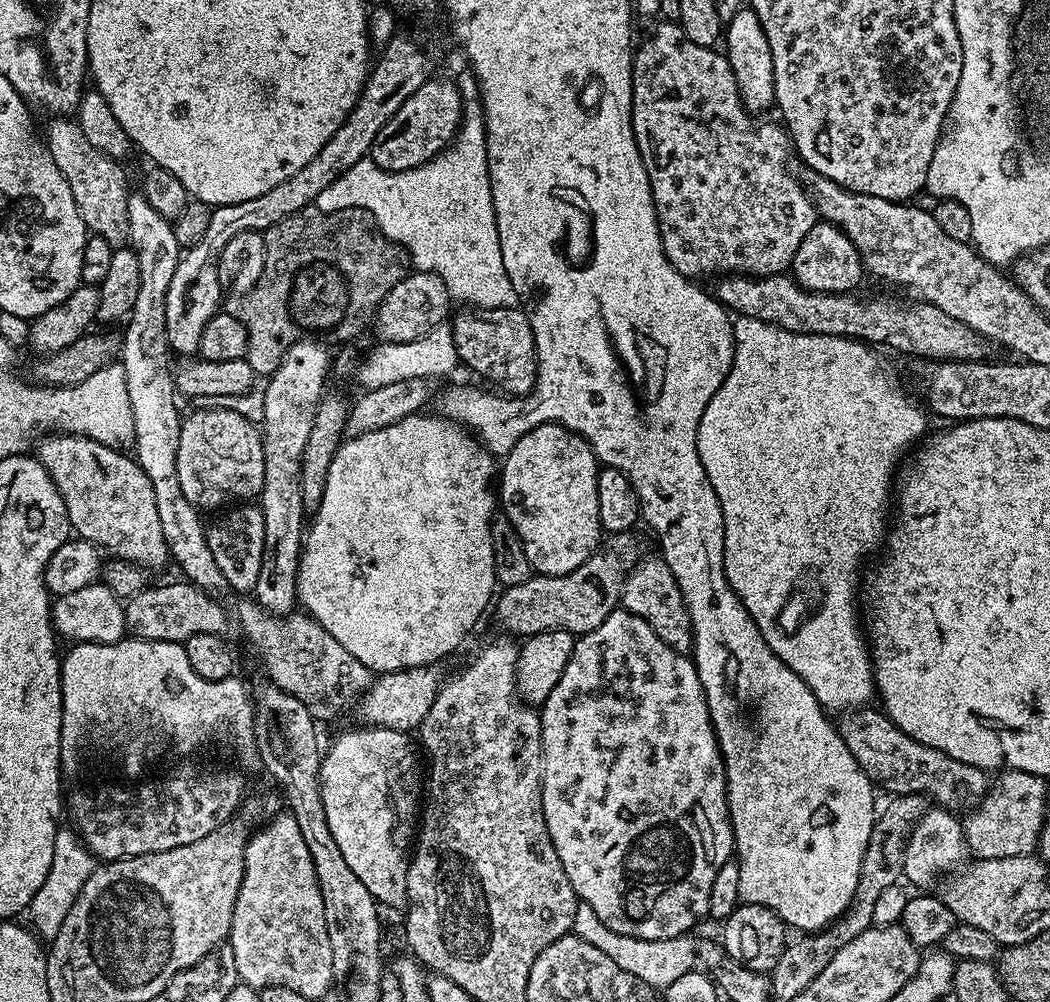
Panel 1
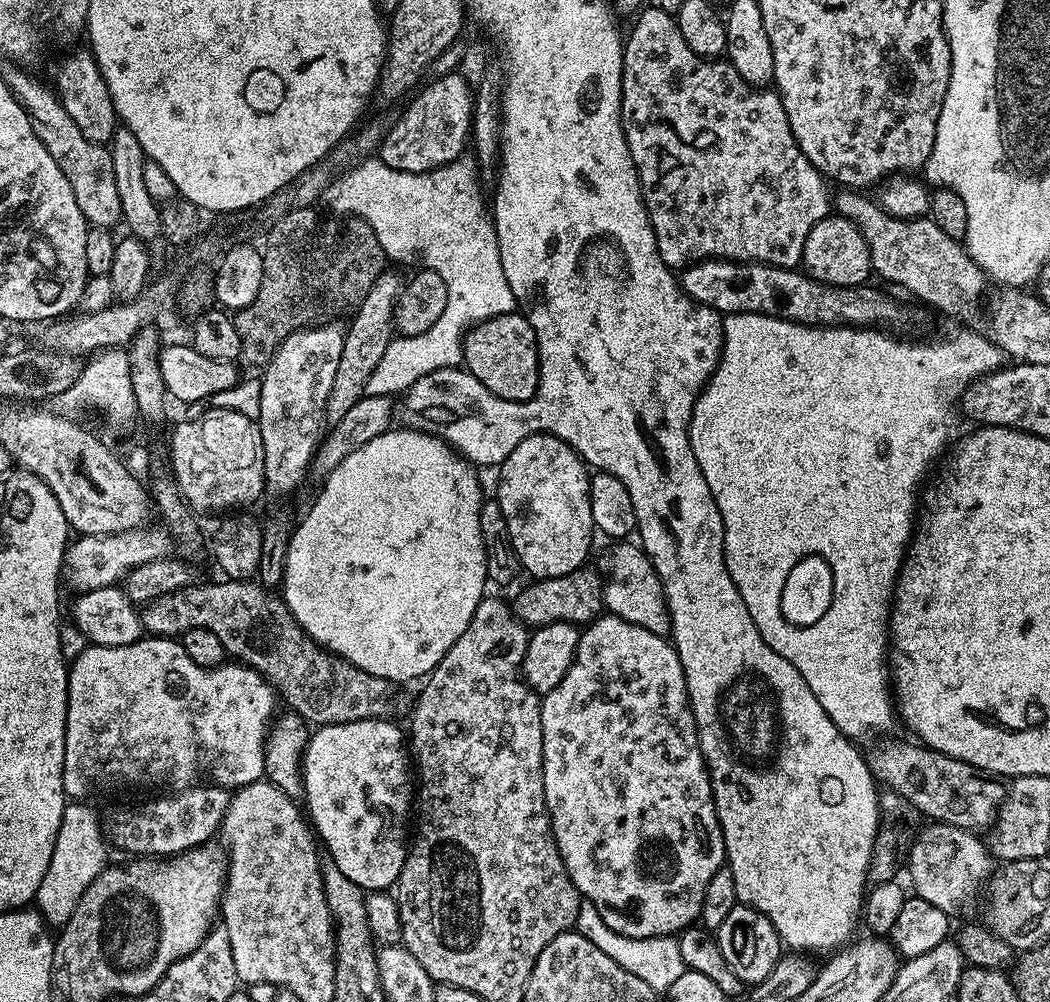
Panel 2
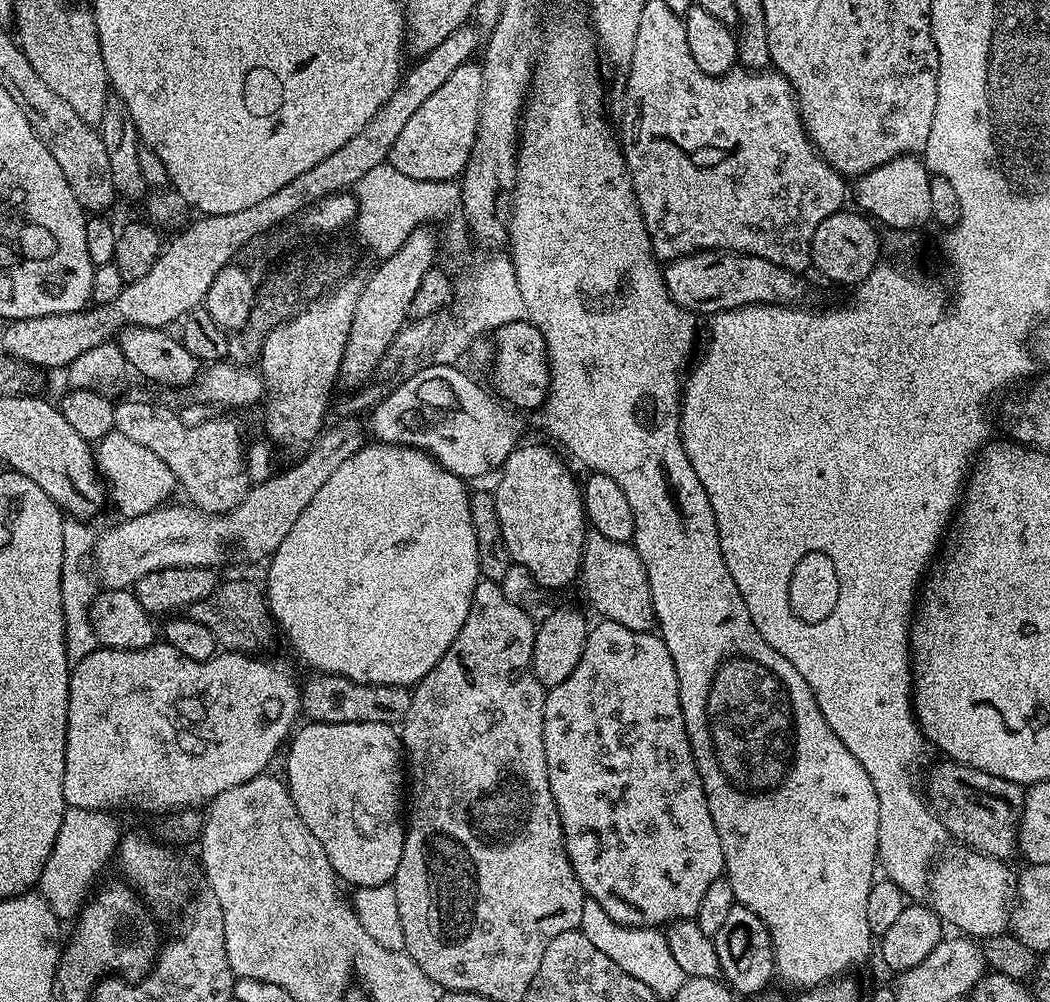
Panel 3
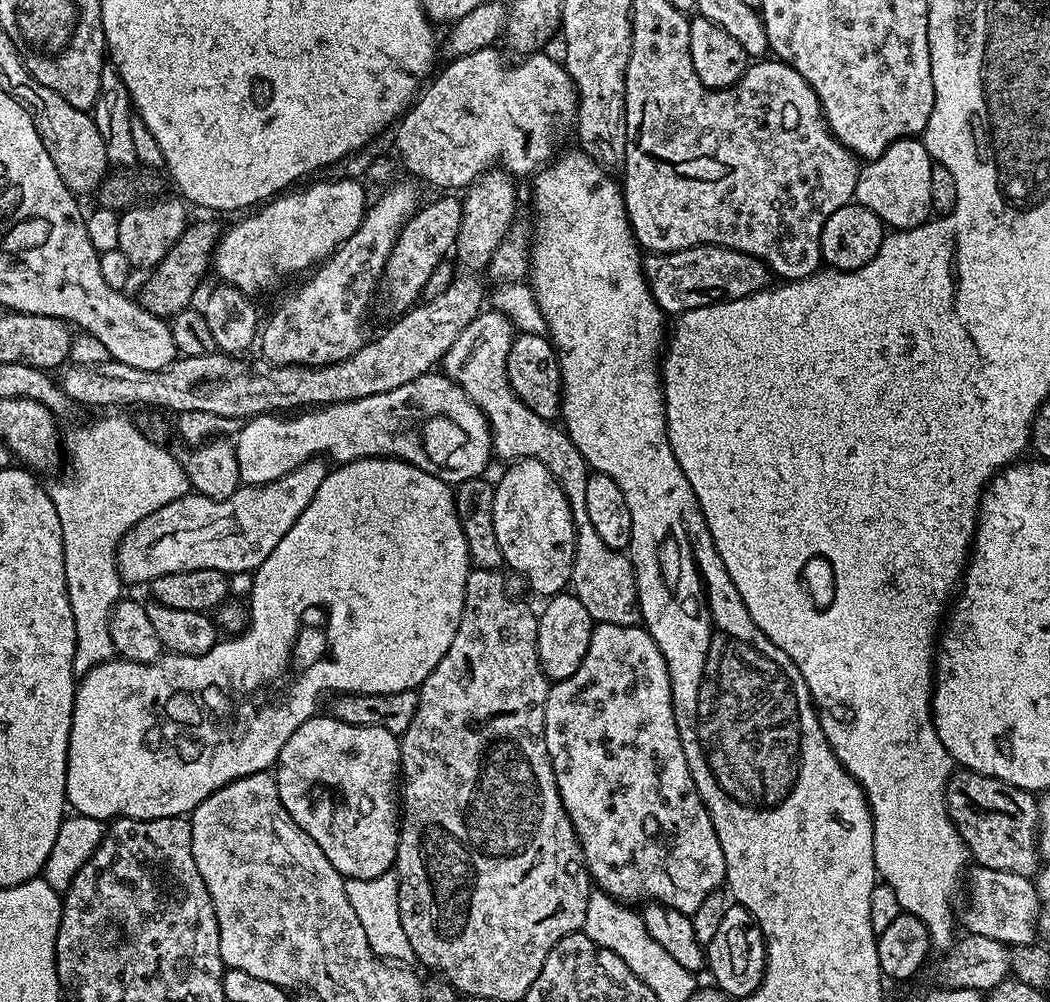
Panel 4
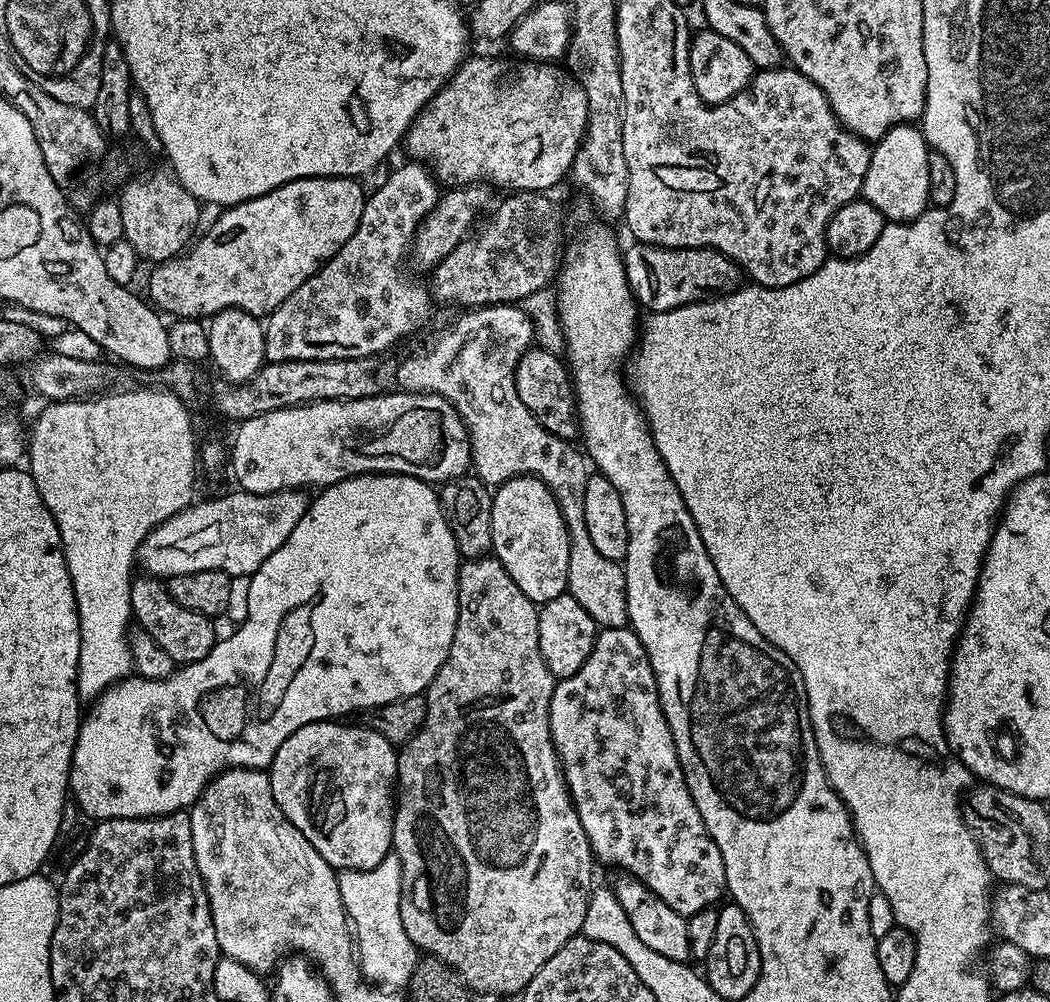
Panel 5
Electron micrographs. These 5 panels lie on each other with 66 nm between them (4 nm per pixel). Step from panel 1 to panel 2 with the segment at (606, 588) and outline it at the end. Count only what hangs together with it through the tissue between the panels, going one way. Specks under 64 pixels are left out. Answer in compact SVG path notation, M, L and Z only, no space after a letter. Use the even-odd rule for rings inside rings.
M585 566L571 572L562 574L558 578L549 580L536 580L528 582L524 589L516 596L514 611L522 623L533 629L541 628L544 624L566 621L567 624L587 626L601 615L604 608L604 589L602 587L601 573L596 573L592 566Z

